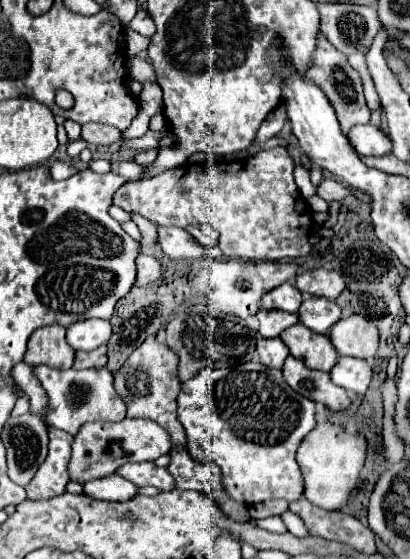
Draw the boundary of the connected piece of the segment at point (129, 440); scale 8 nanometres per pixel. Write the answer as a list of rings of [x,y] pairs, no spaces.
[[[125,418],[121,422],[89,422],[81,426],[77,440],[73,440],[73,454],[69,462],[69,474],[71,480],[77,480],[81,484],[103,478],[113,474],[119,466],[125,462],[145,462],[145,460],[157,460],[159,456],[169,452],[169,432],[163,426],[157,426],[157,422],[147,418]]]

